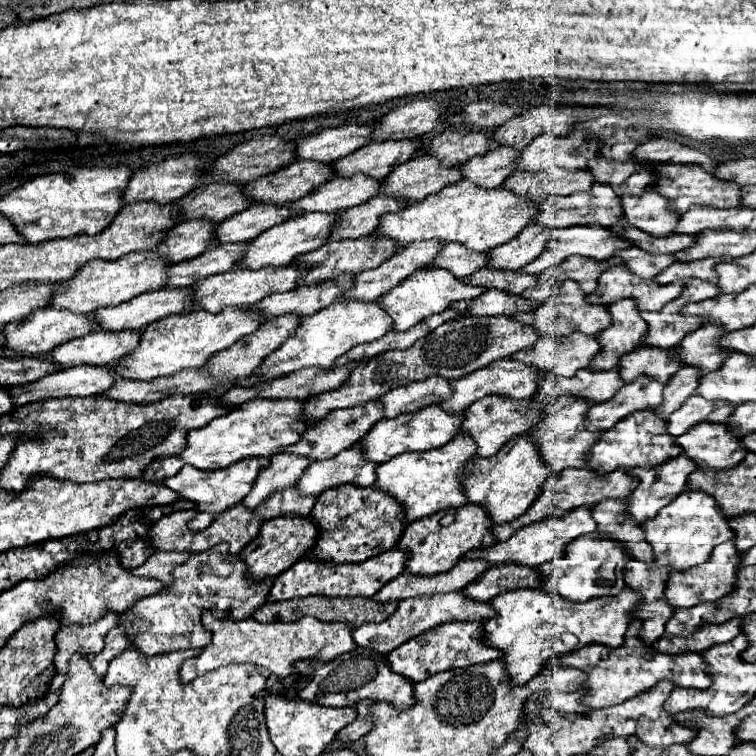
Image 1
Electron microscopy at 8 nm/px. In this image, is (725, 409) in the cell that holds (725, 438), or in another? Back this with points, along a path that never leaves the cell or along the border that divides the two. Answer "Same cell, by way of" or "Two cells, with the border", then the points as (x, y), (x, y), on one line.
Two cells, with the border (675, 437), (685, 434), (688, 430), (690, 430), (690, 428), (693, 428), (694, 426), (697, 426), (699, 423), (702, 422), (725, 424)

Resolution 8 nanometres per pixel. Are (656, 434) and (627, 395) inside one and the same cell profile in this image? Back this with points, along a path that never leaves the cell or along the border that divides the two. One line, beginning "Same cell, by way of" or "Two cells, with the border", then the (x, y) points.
Two cells, with the border (600, 433), (610, 430), (611, 427), (615, 426), (615, 423), (620, 422), (620, 420), (626, 418), (627, 415), (633, 414), (635, 411), (652, 409)

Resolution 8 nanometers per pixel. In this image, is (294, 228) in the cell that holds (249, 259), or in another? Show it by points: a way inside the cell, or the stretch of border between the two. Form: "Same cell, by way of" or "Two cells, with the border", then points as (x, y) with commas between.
Same cell, by way of (279, 248)

